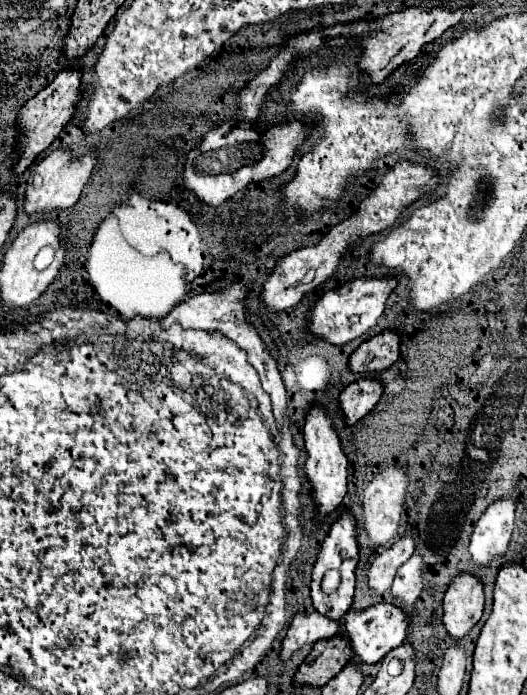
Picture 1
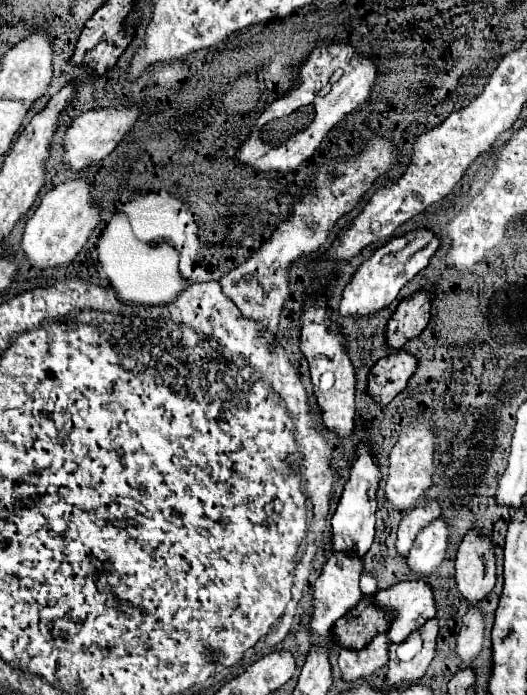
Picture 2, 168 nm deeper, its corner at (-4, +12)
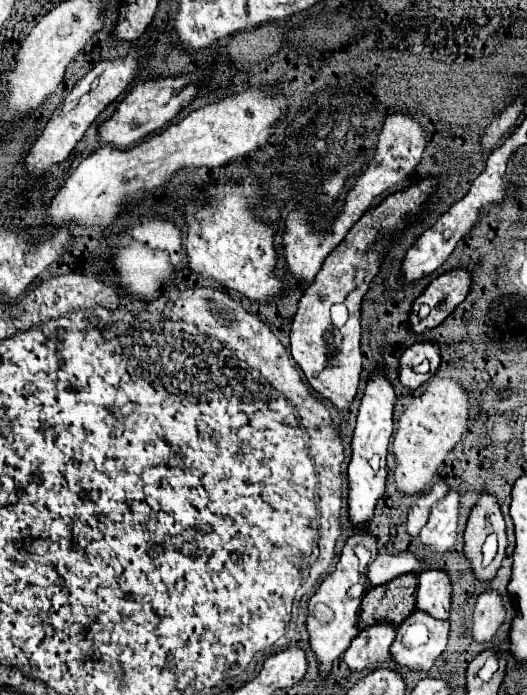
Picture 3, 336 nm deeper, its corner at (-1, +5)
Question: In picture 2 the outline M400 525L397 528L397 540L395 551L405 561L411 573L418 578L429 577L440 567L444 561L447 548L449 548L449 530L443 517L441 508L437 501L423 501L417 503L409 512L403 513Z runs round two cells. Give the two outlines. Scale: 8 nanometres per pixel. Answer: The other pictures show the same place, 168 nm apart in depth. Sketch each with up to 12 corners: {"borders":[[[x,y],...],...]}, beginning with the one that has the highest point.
{"borders":[[[437,501],[417,503],[403,513],[395,551],[407,557],[414,539],[441,517]],[[443,517],[414,539],[405,561],[418,578],[444,561],[449,530]]]}

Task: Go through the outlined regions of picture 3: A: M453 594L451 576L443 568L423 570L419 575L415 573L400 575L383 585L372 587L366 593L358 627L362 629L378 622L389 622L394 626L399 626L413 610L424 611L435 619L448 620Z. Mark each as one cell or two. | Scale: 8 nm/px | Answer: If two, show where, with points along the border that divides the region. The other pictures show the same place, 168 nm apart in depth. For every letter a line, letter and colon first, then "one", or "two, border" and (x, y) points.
A: two, border (418, 575), (415, 592), (416, 609)

